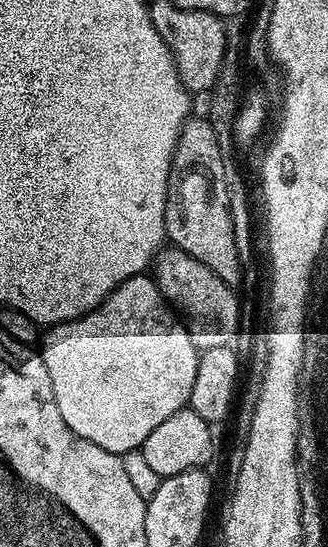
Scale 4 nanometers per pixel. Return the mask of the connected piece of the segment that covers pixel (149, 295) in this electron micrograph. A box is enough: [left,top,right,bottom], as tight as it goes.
[38,273,200,456]

